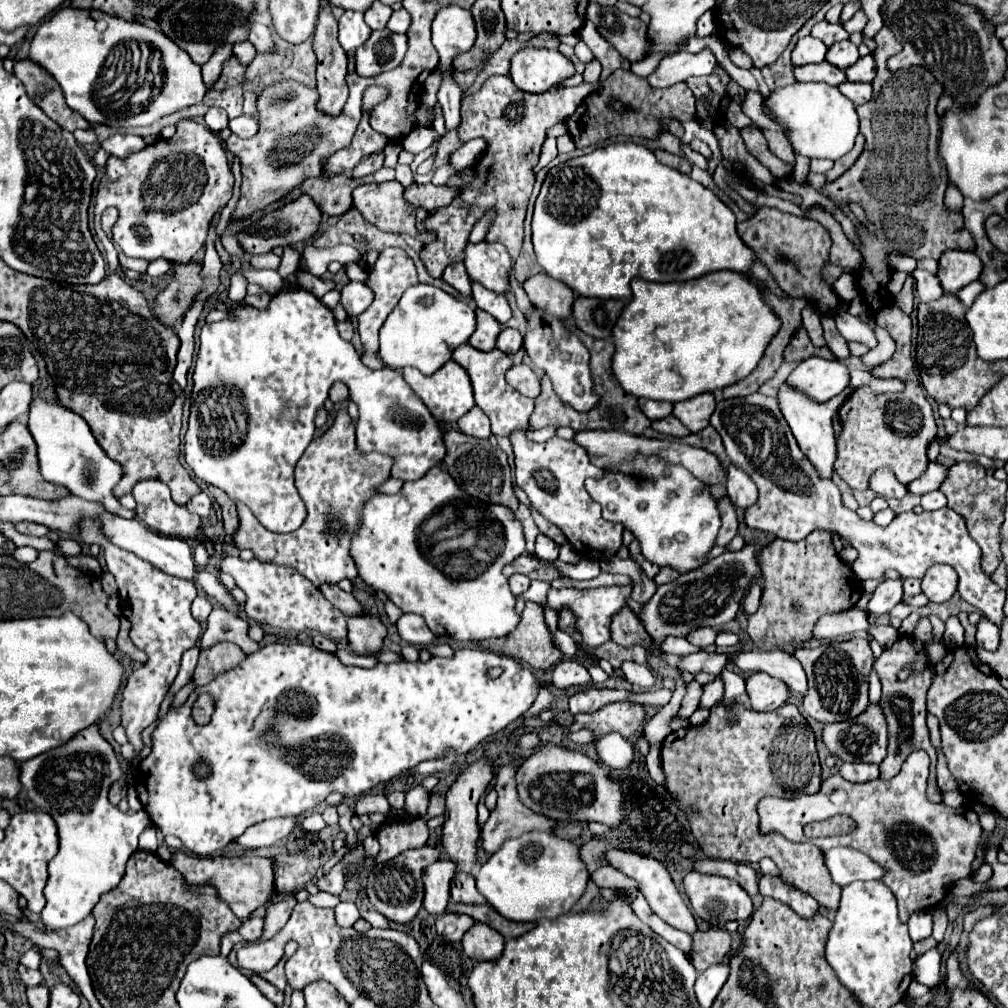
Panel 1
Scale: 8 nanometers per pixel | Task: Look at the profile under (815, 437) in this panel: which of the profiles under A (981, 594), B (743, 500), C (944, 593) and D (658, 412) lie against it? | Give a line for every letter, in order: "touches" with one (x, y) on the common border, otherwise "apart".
A: touches (797, 443)
B: apart
C: apart
D: apart

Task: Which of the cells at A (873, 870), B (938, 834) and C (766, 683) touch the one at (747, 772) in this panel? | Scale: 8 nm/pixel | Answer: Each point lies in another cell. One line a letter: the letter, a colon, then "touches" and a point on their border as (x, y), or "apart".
A: touches (830, 872)
B: touches (777, 831)
C: touches (770, 710)

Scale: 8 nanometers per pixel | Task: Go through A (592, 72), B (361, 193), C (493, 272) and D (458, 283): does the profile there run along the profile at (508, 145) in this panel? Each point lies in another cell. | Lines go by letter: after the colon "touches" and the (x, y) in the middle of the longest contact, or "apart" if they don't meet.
A: touches (591, 83)
B: touches (432, 231)
C: touches (502, 245)
D: touches (449, 265)

